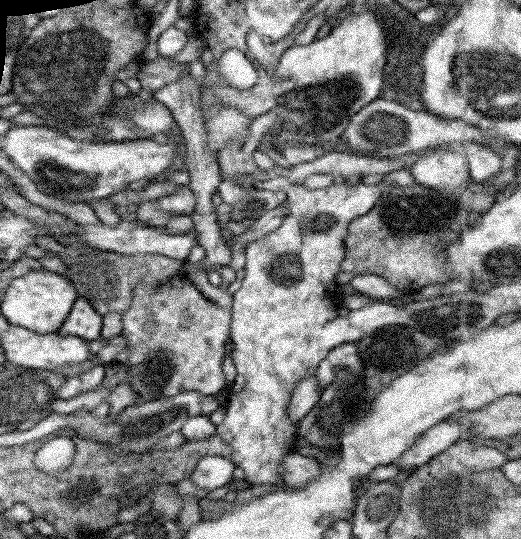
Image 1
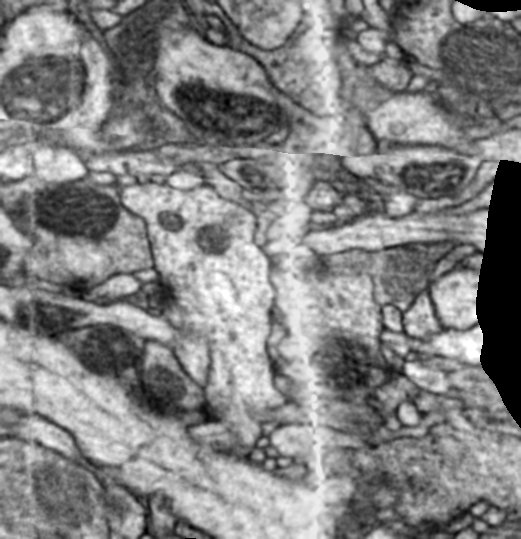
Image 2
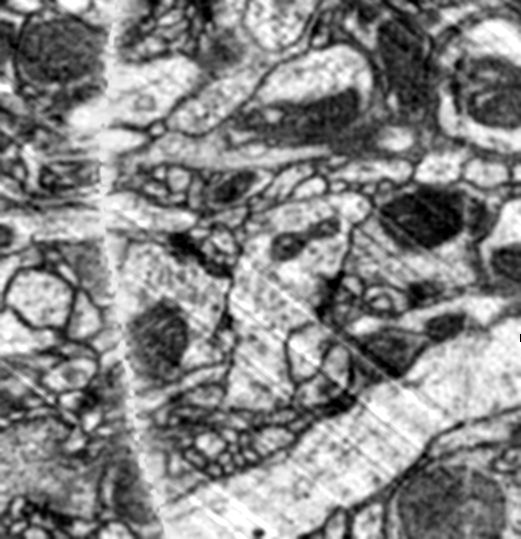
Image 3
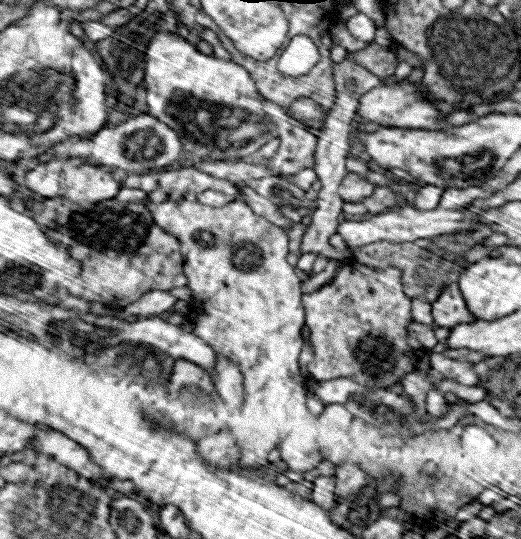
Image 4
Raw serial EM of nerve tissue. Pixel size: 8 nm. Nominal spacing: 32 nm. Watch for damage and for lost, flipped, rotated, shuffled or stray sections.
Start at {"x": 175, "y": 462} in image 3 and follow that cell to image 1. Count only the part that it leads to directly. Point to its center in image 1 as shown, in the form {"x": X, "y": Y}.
{"x": 191, "y": 517}

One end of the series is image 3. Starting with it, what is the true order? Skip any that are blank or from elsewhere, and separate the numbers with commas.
3, 2, 4, 1

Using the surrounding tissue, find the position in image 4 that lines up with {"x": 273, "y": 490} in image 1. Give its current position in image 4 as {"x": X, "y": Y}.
{"x": 240, "y": 473}

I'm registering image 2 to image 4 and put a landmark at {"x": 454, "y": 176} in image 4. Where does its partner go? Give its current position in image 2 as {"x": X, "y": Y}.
{"x": 425, "y": 185}

